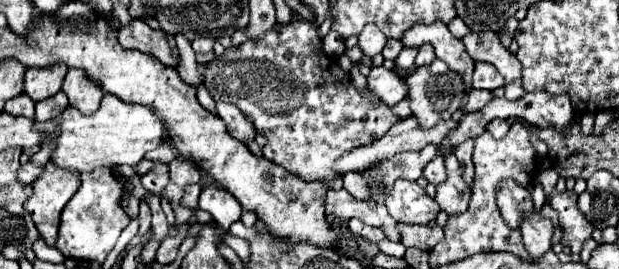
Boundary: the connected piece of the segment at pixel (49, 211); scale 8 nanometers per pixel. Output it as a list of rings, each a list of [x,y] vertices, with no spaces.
[[[46,163],[44,173],[32,183],[32,187],[34,195],[24,203],[24,209],[32,215],[46,245],[54,247],[60,213],[70,197],[80,189],[80,175],[60,169],[54,163]]]

